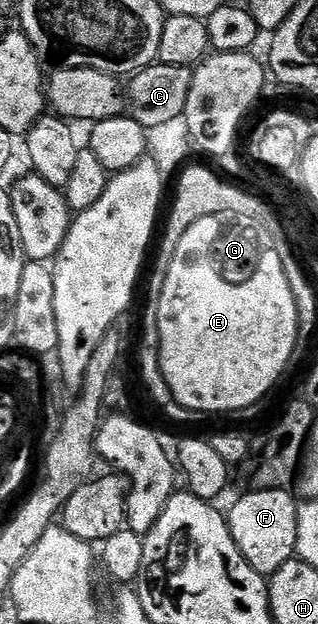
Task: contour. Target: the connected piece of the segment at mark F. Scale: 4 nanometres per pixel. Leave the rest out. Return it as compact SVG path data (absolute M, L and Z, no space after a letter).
M288 488L284 489L253 489L248 491L233 505L233 510L228 510L227 520L229 530L247 563L256 573L271 575L283 567L283 563L294 560L296 554L296 531L297 531L297 510L299 501Z

